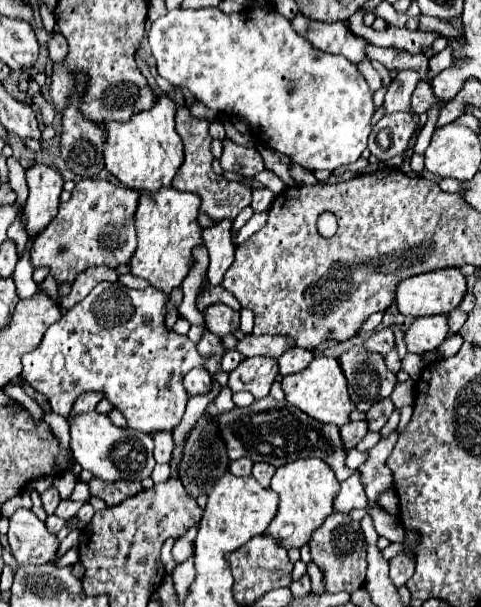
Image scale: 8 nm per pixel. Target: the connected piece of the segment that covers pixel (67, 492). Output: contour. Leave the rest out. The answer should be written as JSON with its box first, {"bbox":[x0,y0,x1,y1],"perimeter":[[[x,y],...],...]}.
{"bbox":[53,471,77,499],"perimeter":[[[65,471],[65,473],[57,475],[55,481],[53,481],[53,487],[59,491],[59,495],[61,495],[63,499],[69,499],[69,497],[71,497],[75,485],[77,485],[77,475],[73,475],[71,471]]]}

